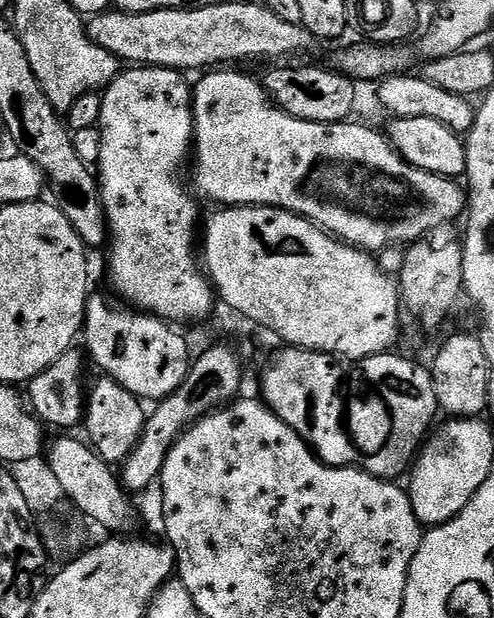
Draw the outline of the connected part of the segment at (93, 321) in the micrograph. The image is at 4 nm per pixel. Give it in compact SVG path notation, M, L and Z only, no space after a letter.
M90 294L89 304L85 310L85 325L83 328L84 350L102 367L104 374L114 379L123 389L137 396L142 401L160 401L175 393L183 381L189 376L191 354L189 343L180 335L176 326L170 325L166 320L155 315L147 315L128 306L116 307L105 295Z

